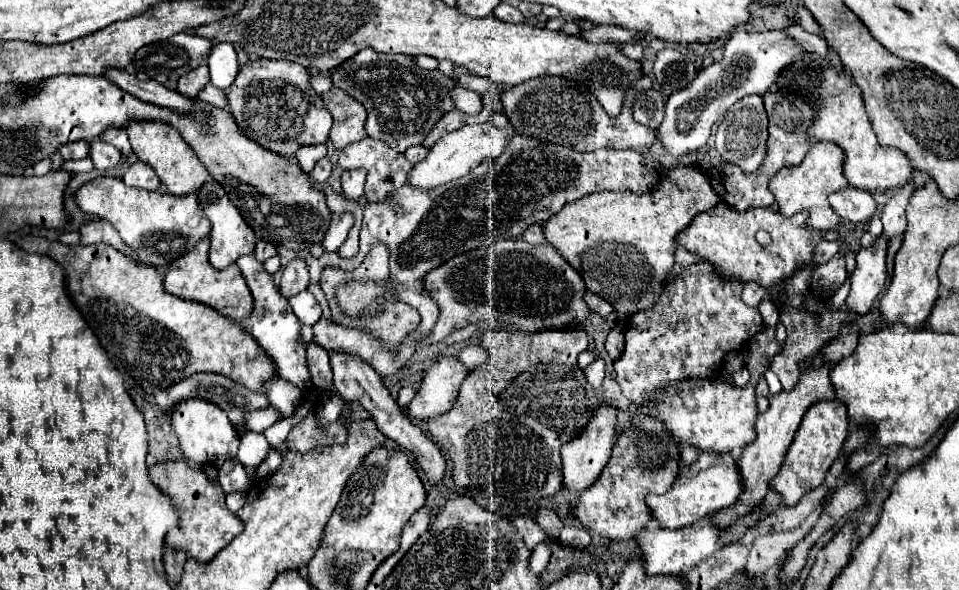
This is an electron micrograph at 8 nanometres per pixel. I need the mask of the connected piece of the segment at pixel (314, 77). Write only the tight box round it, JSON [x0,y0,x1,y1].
[310,72,332,96]

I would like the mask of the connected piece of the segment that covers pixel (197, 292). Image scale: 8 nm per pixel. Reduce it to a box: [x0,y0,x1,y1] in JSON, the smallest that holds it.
[164,238,252,324]

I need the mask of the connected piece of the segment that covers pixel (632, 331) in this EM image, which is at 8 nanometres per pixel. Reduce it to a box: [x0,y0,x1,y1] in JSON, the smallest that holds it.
[614,260,762,404]

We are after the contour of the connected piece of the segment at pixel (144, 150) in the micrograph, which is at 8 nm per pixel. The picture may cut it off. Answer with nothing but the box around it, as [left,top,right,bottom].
[126,120,208,196]

